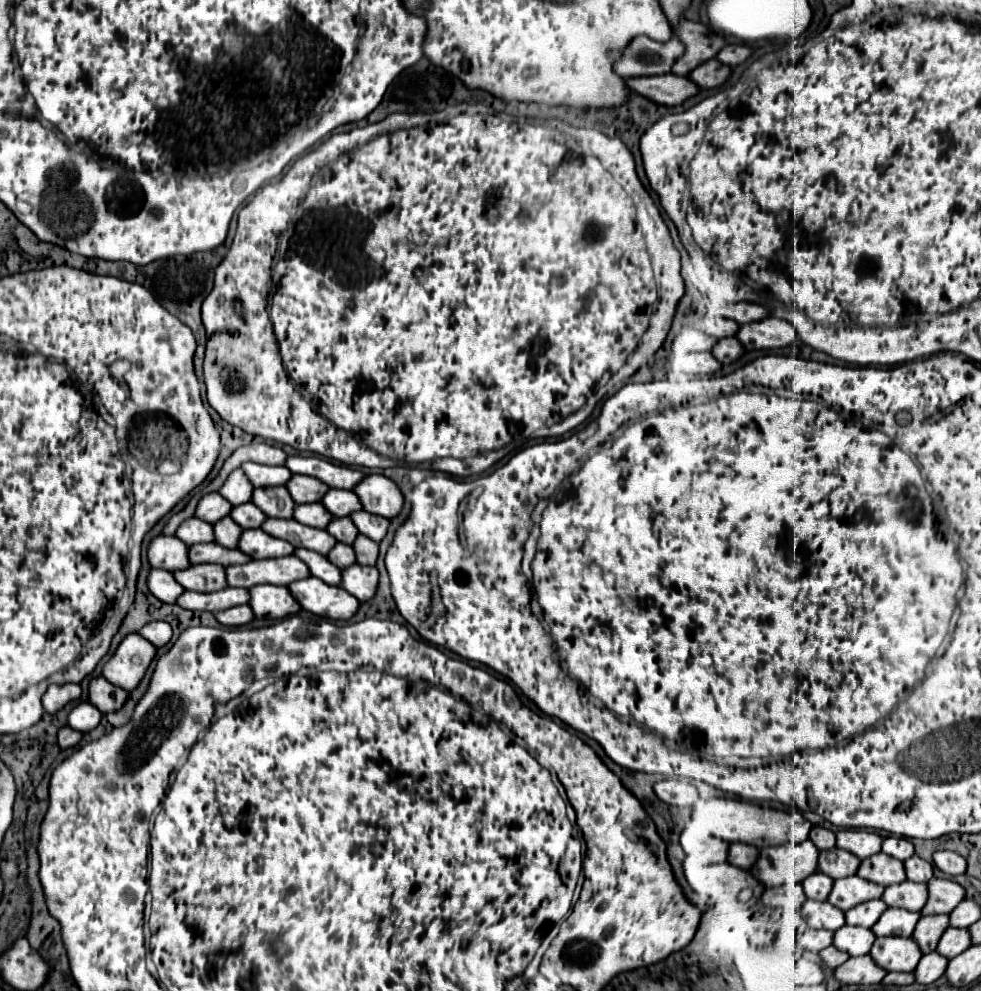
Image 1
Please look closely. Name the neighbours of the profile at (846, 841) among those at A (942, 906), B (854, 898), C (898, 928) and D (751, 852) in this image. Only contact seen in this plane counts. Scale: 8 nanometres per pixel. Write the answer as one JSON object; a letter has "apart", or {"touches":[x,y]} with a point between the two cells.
{"A":"apart","B":"apart","C":"apart","D":"apart"}

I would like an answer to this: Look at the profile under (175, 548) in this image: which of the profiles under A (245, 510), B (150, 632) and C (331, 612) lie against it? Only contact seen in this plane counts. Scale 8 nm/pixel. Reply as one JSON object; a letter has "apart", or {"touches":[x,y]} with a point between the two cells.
{"A":"apart","B":"apart","C":"apart"}

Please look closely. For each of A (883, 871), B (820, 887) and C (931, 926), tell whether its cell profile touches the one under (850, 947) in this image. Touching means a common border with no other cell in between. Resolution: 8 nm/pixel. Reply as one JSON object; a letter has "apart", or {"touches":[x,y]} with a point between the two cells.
{"A":"apart","B":"apart","C":"apart"}

